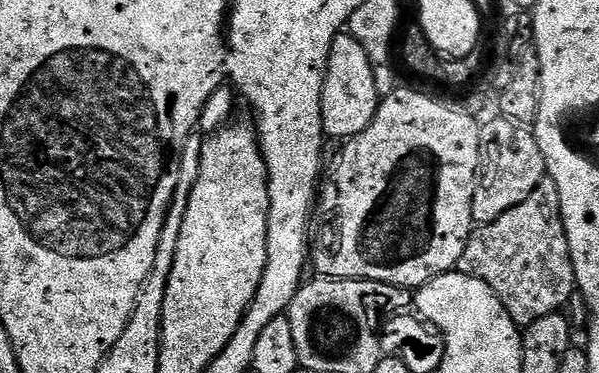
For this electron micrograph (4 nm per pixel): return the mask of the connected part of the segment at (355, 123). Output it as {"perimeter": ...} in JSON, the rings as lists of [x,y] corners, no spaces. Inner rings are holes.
{"perimeter":[[[342,33],[335,37],[325,70],[325,84],[321,94],[321,120],[328,138],[348,141],[354,139],[371,121],[377,112],[379,96],[375,85],[375,73],[367,57],[367,49],[355,41],[355,37]]]}

